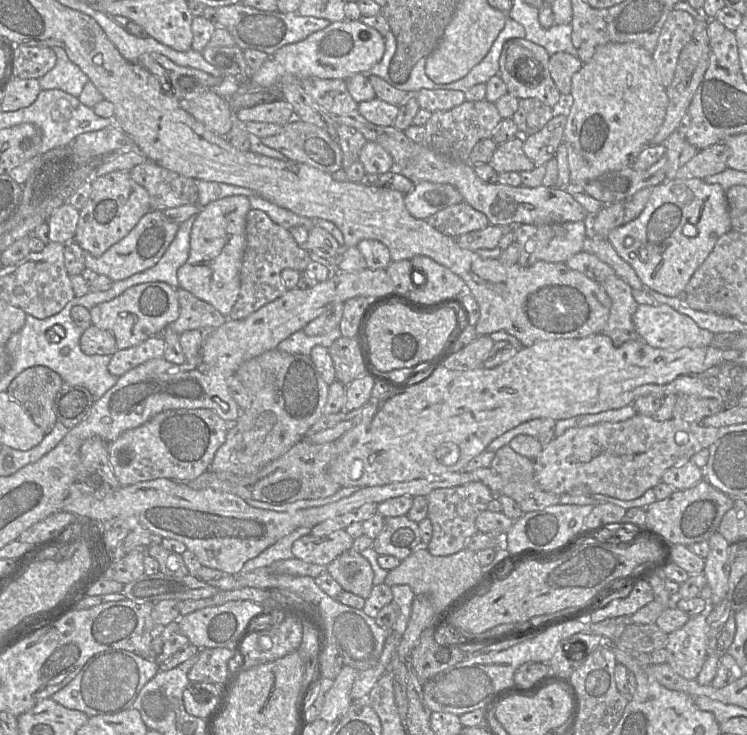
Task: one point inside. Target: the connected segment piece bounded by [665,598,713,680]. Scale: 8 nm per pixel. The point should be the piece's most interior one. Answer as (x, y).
(686, 647)

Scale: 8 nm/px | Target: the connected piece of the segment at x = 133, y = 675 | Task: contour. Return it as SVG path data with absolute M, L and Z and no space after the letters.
M111 650L94 655L76 677L50 698L62 706L84 712L89 717L113 714L133 708L144 685L159 672L155 661L126 650Z

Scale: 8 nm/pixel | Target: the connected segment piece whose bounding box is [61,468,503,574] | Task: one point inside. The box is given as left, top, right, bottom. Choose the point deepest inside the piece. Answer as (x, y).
(224, 532)

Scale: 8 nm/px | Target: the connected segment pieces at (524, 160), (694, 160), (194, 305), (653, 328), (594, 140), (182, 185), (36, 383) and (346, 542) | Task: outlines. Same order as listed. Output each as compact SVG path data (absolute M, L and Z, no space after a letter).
M517 135L512 140L498 145L488 164L497 173L533 170L536 166L523 150L524 138Z
M722 142L699 150L687 163L680 167L675 178L700 178L717 174L726 168L730 148Z
M177 287L176 294L179 303L179 316L166 328L172 329L176 334L201 328L217 328L227 318L211 304L198 299L190 292Z
M639 304L632 322L642 341L666 350L711 346L715 336L666 304Z
M633 42L599 46L590 61L572 76L573 102L567 114L564 143L572 183L584 183L600 175L631 167L640 152L651 141L663 123L668 98L661 84L651 54Z
M146 160L134 166L131 178L149 194L152 210L163 211L181 205L198 204L198 187L195 179L167 170Z
M39 365L29 367L17 375L9 384L7 393L27 410L46 435L57 422L54 400L63 384L56 372Z
M345 529L326 536L308 534L293 543L292 553L304 562L327 566L340 554L351 549L353 541Z

